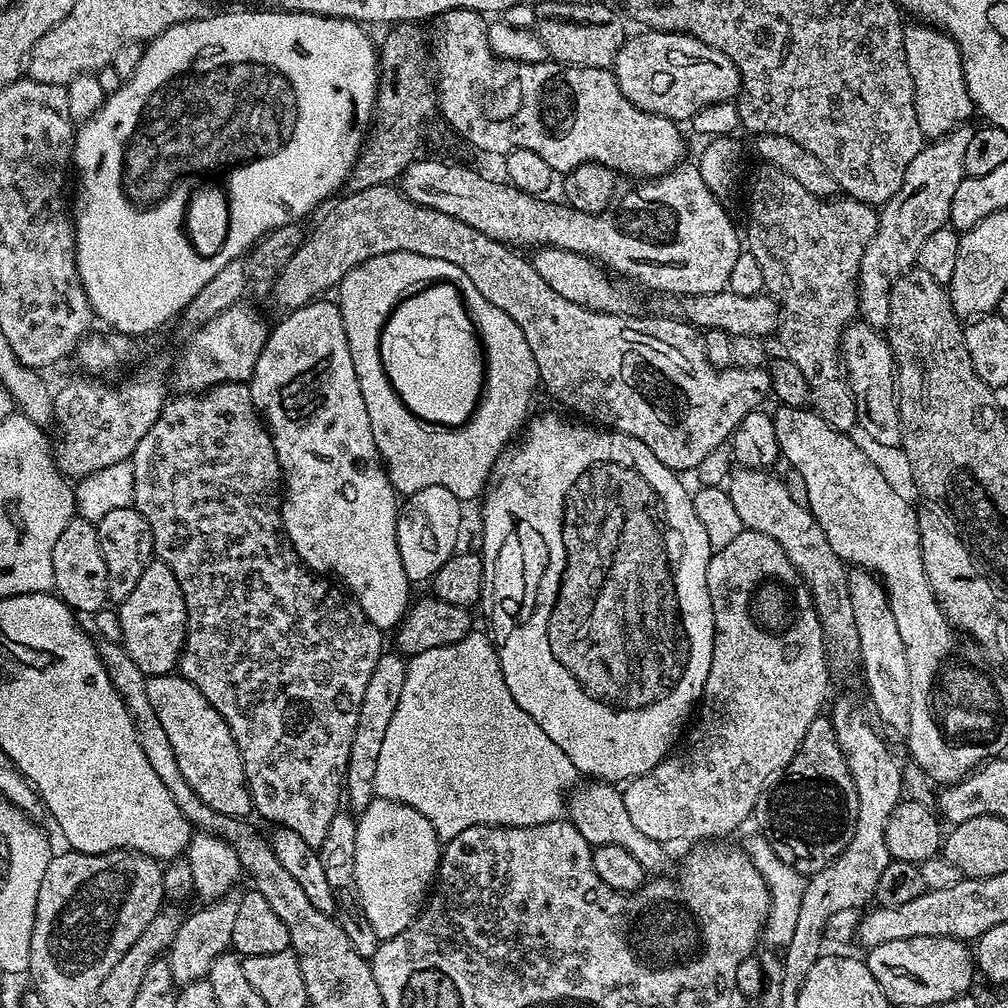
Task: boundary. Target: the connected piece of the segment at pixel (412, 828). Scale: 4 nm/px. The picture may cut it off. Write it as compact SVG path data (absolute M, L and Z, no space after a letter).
M375 799L370 802L370 806L366 806L364 812L359 813L356 821L356 829L358 830L358 842L354 846L354 878L356 879L355 894L360 900L360 905L364 911L366 922L370 922L370 926L374 926L374 934L378 934L381 940L389 940L398 934L402 934L402 930L409 928L420 915L429 895L430 889L433 887L437 872L440 871L440 854L442 851L442 841L437 836L434 826L430 826L430 822L422 814L418 814L418 810L414 810L410 806L406 806L402 802L394 802L393 800Z

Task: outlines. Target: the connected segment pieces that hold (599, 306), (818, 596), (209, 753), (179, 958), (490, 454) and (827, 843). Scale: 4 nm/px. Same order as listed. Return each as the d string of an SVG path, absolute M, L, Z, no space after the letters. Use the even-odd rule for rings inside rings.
M541 246L531 253L530 259L534 270L538 270L538 275L545 280L546 286L550 286L550 290L562 294L562 298L567 298L570 302L578 302L578 306L619 316L634 316L641 311L635 294L630 289L623 288L619 279L611 280L607 276L609 273L591 256L583 256L574 250Z
M737 467L726 481L730 502L734 502L734 510L738 510L738 518L742 518L747 531L766 534L774 538L778 546L782 546L786 558L790 558L810 590L812 601L818 610L829 669L833 673L848 672L857 667L860 650L858 626L854 626L854 609L848 589L849 569L838 558L838 554L834 554L830 542L826 542L826 534L822 534L822 526L818 526L810 509L794 502L783 479L779 475L771 476L772 474L768 470Z
M169 674L166 676L149 676L146 682L146 694L150 697L150 706L154 706L154 714L158 714L158 722L162 722L162 727L166 730L166 735L170 737L170 746L174 746L174 758L178 758L178 770L182 770L182 778L190 782L190 790L206 802L218 814L227 816L247 817L253 811L250 790L246 782L246 770L242 770L242 754L238 754L238 746L234 742L234 734L230 734L230 726L206 702L206 698L183 676L179 674Z
M239 891L227 892L221 900L205 903L200 906L204 908L190 913L189 916L185 915L181 919L178 934L174 936L174 942L168 947L166 953L166 959L176 985L193 984L196 980L205 979L210 966L214 966L214 958L218 958L232 948L234 921L238 914L240 897Z
M410 252L378 254L366 262L362 262L354 270L350 270L350 274L346 274L346 278L339 284L339 292L338 303L342 322L346 326L346 342L350 346L350 358L354 358L354 374L358 374L362 386L366 414L370 414L370 430L374 430L376 426L392 426L394 424L394 428L398 430L400 436L404 436L406 440L410 440L422 448L428 444L438 444L438 486L442 486L442 468L448 468L450 480L454 484L454 495L461 502L468 502L476 495L479 497L486 488L484 476L491 477L493 475L494 462L499 460L501 452L505 451L506 445L509 443L507 440L515 434L516 427L518 427L518 432L518 429L529 417L528 407L532 404L532 391L540 384L540 375L538 366L534 362L534 354L530 354L526 334L522 334L518 322L514 322L510 318L510 314L498 310L498 306L494 306L494 302L486 300L482 290L477 290L474 282L470 282L470 278L466 278L466 270L454 266L454 262L444 262L442 258L428 258L422 254ZM439 280L443 284L448 284L450 290L466 290L468 318L478 322L480 345L482 350L486 350L486 352L482 352L480 359L480 374L478 374L478 388L476 388L474 402L472 402L470 410L466 412L466 416L456 422L432 420L432 418L416 412L410 406L410 402L404 398L400 388L395 386L396 382L394 382L388 366L382 366L382 362L386 359L385 345L382 342L384 342L386 325L389 320L393 319L395 313L392 311L403 300L408 300L411 296L412 299L419 297L421 290L434 290L434 286L438 286Z
M827 715L816 716L810 722L810 730L806 730L806 738L802 738L802 746L798 746L780 782L776 788L780 800L765 799L759 809L764 827L760 828L773 850L779 854L788 851L797 872L810 877L846 850L858 822L858 790Z

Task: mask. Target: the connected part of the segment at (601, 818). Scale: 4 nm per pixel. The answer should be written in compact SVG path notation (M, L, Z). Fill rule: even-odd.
M591 781L590 785L575 789L568 798L566 810L568 818L578 830L580 839L590 846L618 845L634 854L646 872L662 867L666 862L665 847L656 840L646 837L642 831L635 829L630 814L627 813L623 793L607 781Z

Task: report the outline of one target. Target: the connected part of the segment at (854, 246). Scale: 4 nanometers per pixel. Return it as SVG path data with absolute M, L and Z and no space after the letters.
M765 163L760 167L752 180L753 192L748 196L747 251L758 260L764 287L780 305L778 337L784 347L783 355L806 377L811 407L834 430L851 433L858 424L856 399L842 367L842 337L845 327L858 316L858 270L862 266L862 254L866 254L866 246L870 246L870 238L878 230L880 217L873 205L851 198L816 197L774 165Z

